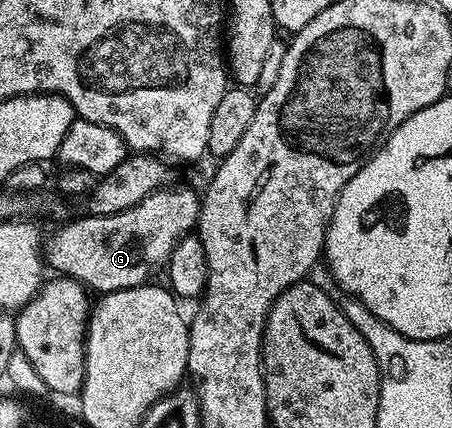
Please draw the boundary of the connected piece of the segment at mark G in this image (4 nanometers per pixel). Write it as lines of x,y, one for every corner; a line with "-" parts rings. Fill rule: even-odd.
173,186
154,190
133,208
116,214
88,213
87,218
65,223
46,239
46,265
52,266
56,275
77,280
96,295
144,285
158,266
166,267
179,239
192,233
199,220
200,195
187,186

